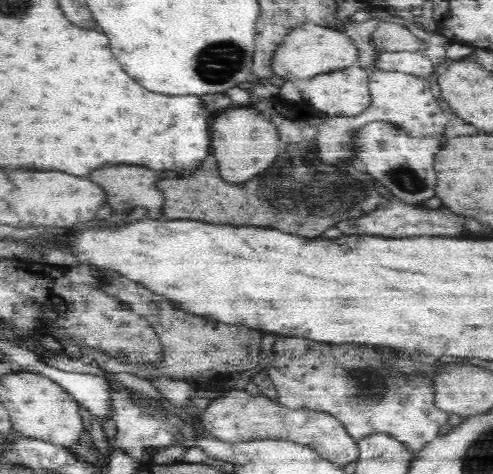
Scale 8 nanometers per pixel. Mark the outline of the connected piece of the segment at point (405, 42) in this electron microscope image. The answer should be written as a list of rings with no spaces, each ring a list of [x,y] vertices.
[[[403,19],[398,21],[382,22],[379,21],[376,30],[373,32],[371,38],[373,43],[381,51],[388,50],[412,50],[424,51],[429,44],[422,38],[415,36],[406,26],[404,26]]]

